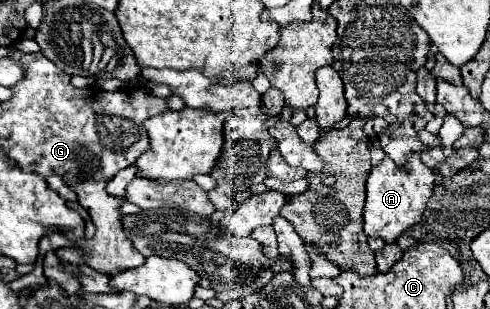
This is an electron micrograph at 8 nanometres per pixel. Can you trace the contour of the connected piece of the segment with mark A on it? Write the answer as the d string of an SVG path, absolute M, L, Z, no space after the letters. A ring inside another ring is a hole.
M410 155L408 171L400 171L392 163L392 159L384 157L384 161L370 171L368 181L366 181L366 205L364 205L364 233L366 233L366 237L378 237L378 239L384 239L384 243L394 243L406 229L420 223L420 219L426 211L426 203L428 203L432 189L434 189L434 179L436 179L436 173L430 171L420 161L420 155Z

